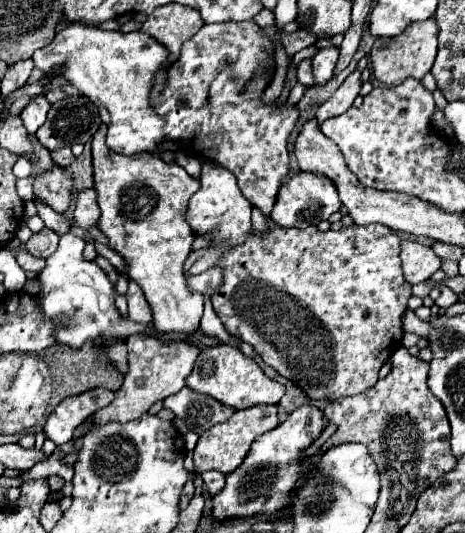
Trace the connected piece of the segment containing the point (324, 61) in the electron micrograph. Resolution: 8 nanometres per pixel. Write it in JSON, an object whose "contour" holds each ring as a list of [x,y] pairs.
{"contour":[[[324,48],[312,58],[312,74],[314,74],[314,86],[324,86],[332,80],[334,68],[338,62],[338,48]]]}

